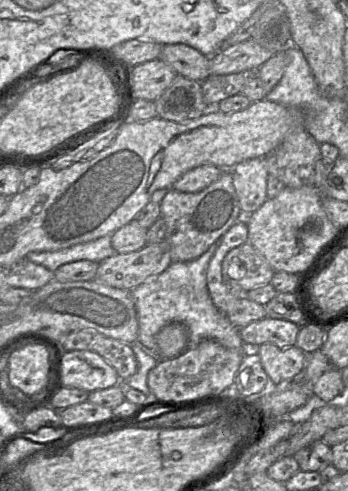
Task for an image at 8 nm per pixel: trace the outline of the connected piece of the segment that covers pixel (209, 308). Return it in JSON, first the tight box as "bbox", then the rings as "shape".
{"bbox":[131,242,246,357],"shape":[[[218,242],[195,260],[172,262],[162,273],[148,277],[131,289],[138,320],[138,340],[148,348],[152,356],[158,357],[156,335],[170,323],[181,323],[188,330],[188,347],[196,347],[203,340],[213,340],[226,348],[244,350],[246,345],[239,329],[212,302],[207,290],[207,268]]]}

